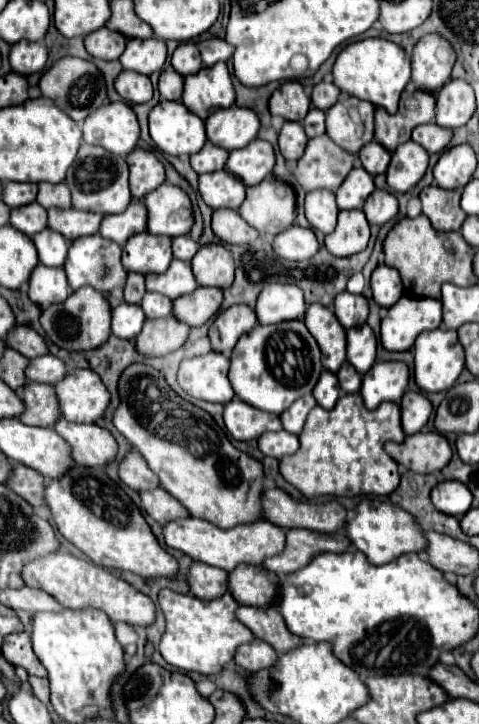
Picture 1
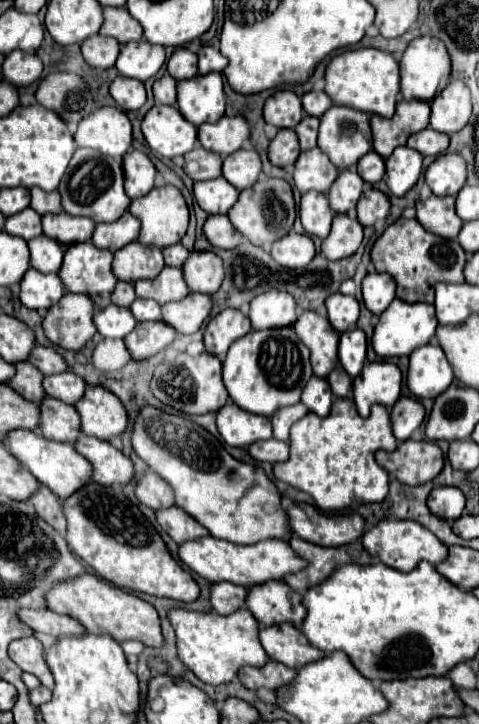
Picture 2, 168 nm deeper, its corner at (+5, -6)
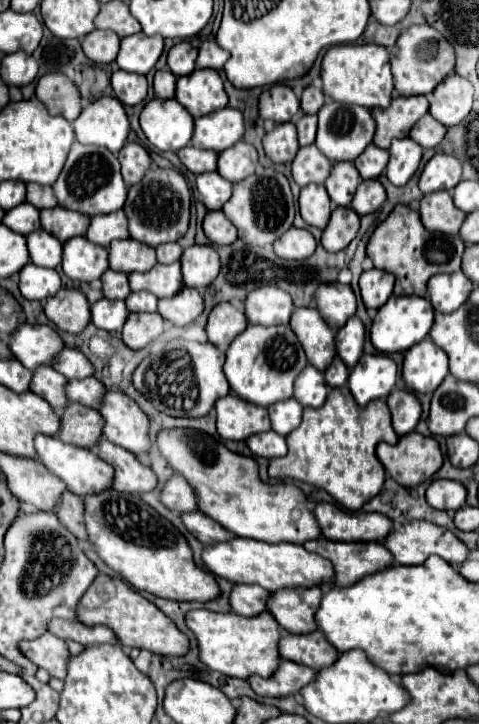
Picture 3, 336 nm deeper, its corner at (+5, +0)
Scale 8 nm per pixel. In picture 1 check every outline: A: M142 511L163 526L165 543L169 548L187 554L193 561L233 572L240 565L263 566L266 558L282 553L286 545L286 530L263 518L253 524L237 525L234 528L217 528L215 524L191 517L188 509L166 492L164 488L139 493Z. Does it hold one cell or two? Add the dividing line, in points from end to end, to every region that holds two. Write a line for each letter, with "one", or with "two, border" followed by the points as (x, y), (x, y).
A: two, border (190, 517), (185, 516), (168, 521), (163, 527)

